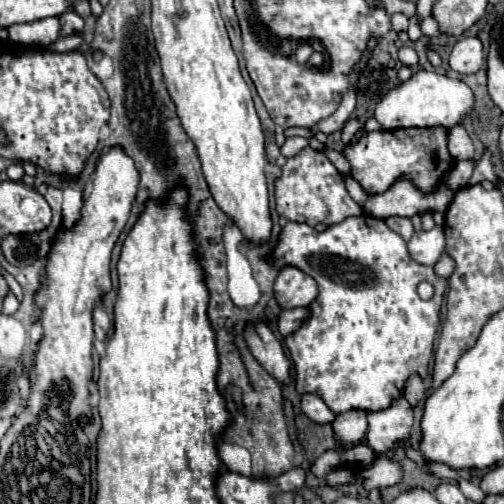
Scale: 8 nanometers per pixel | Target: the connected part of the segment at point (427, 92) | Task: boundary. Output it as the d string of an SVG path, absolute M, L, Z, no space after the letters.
M416 71L406 83L388 91L382 97L382 101L376 105L374 117L388 131L400 129L400 127L452 129L454 125L464 123L464 119L474 111L474 103L476 103L476 97L462 79L440 75L436 71Z

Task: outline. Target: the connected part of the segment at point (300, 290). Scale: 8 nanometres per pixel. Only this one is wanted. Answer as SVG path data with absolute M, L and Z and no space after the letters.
M282 267L274 283L274 297L282 309L308 307L318 297L316 281L298 267Z

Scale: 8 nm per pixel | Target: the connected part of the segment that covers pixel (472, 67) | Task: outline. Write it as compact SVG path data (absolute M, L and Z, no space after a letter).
M478 37L460 39L450 53L450 67L456 73L476 73L484 63L482 43Z

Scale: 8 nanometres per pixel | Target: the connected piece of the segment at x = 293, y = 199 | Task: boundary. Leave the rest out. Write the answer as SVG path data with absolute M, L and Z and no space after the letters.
M304 147L298 155L290 157L282 167L282 177L276 179L276 211L288 221L306 223L310 227L316 227L318 223L334 225L346 217L364 213L364 209L350 199L344 187L344 177L338 169L322 151L314 151L310 147Z

